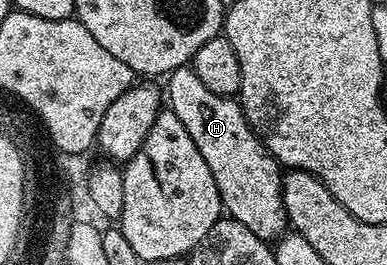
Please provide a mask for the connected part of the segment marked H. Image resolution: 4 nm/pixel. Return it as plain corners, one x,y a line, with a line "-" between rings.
184,67
175,69
166,78
167,93
165,89
165,101
169,104
170,112
181,119
185,131
189,131
193,143
197,143
197,151
205,158
205,163
209,163
209,171
213,171
213,183
217,183
217,191
223,200
223,208
226,216
237,219
237,223
245,223
253,235
257,235
261,240
268,243
284,236
288,232
287,205
283,202
283,175
279,160
272,155
263,145
263,141
252,131
250,123
245,119
243,108
239,106
235,97
222,97
213,95
201,79
190,69

